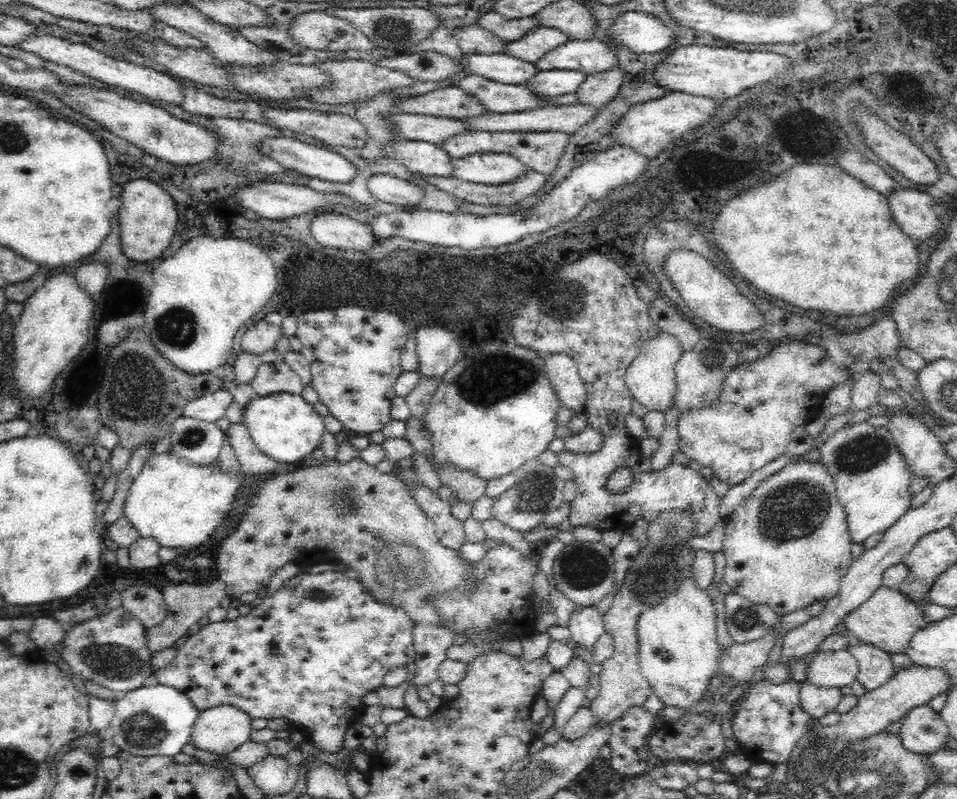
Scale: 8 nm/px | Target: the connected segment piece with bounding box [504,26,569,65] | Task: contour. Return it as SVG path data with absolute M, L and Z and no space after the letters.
M539 26L530 30L530 32L524 32L519 40L510 42L510 47L504 54L534 65L548 52L555 50L566 42L569 41L564 33L556 29Z

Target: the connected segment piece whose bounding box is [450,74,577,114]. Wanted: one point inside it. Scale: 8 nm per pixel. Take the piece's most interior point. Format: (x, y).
(495, 97)

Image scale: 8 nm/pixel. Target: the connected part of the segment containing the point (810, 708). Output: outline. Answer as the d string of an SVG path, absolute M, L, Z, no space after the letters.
M802 683L799 692L802 710L812 718L822 718L834 712L843 695L840 689L818 688L810 683Z

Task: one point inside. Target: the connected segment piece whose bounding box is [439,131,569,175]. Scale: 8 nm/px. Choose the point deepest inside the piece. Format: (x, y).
(539, 151)

